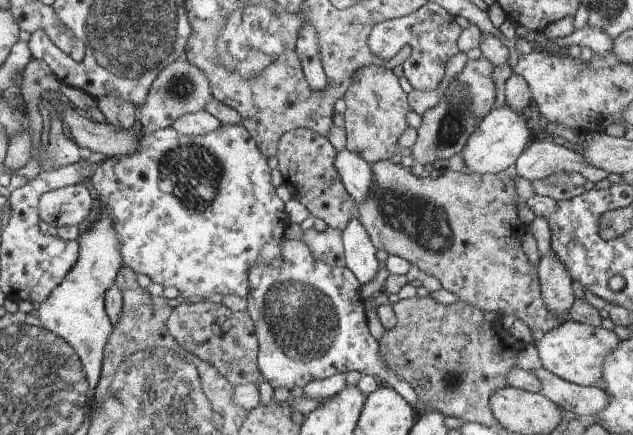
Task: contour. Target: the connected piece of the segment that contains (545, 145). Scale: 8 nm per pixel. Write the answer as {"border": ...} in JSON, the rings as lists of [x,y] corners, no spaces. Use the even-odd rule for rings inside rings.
{"border":[[[544,138],[543,140],[533,139],[524,149],[524,152],[518,157],[514,164],[516,174],[526,178],[531,183],[538,179],[546,178],[554,173],[580,173],[590,182],[599,182],[607,178],[608,173],[601,168],[592,166],[586,159],[583,152],[569,150],[564,145],[555,144],[552,139]]]}

